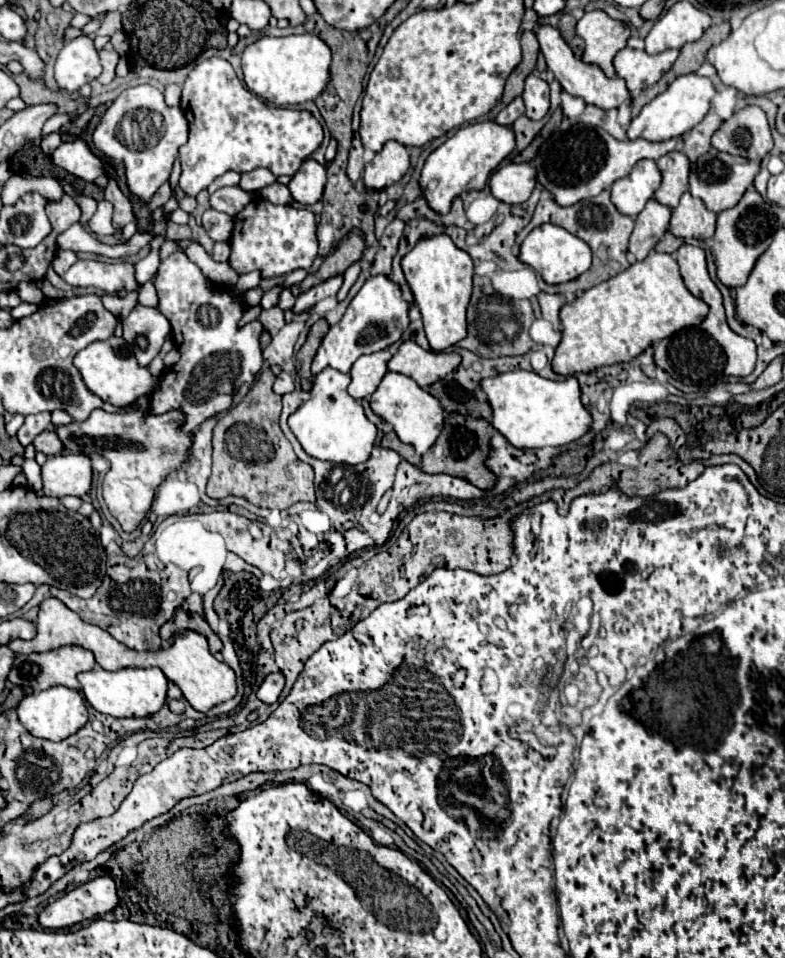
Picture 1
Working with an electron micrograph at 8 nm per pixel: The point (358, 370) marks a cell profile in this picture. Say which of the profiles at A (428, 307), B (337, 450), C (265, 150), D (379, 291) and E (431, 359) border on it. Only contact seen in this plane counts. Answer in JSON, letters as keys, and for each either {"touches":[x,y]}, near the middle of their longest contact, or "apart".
{"A":"apart","B":{"touches":[347,389]},"C":"apart","D":{"touches":[366,354]},"E":{"touches":[388,362]}}

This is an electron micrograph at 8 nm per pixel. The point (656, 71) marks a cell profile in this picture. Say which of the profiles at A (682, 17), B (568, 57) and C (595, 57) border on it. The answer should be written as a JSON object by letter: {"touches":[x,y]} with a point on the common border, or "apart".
{"A":{"touches":[660,52]},"B":{"touches":[625,84]},"C":{"touches":[614,58]}}

